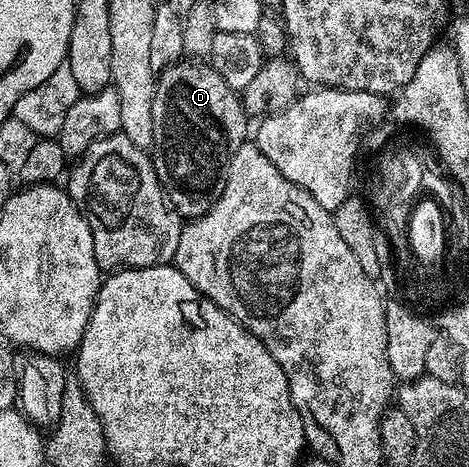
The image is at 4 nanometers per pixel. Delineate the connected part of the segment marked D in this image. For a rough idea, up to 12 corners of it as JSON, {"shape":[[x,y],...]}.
{"shape":[[203,60],[155,80],[152,165],[180,216],[207,213],[249,136]]}

